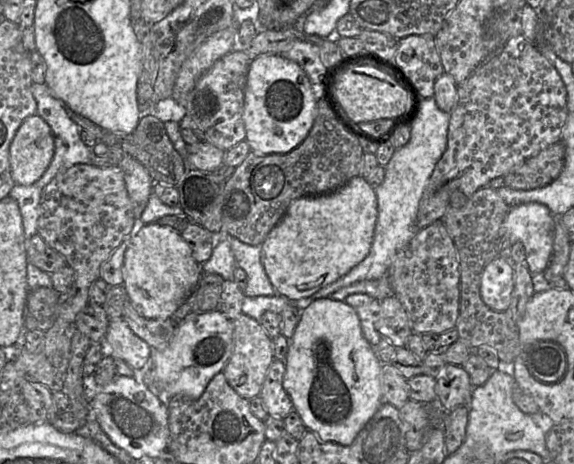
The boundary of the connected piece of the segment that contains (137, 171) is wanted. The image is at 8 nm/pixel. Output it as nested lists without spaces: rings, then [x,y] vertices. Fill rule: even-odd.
[[[125,155],[120,164],[124,173],[125,184],[132,203],[135,220],[139,220],[150,195],[153,193],[154,181],[146,168],[137,160]]]

